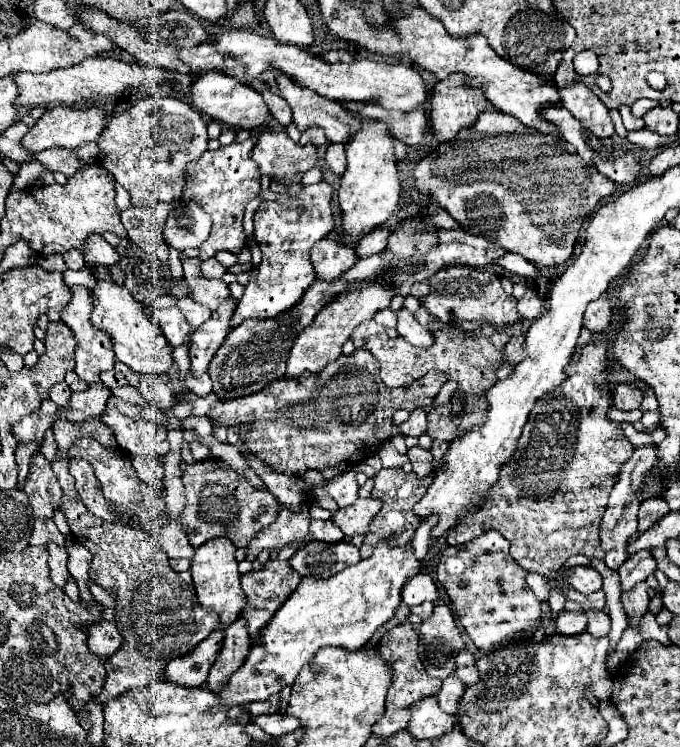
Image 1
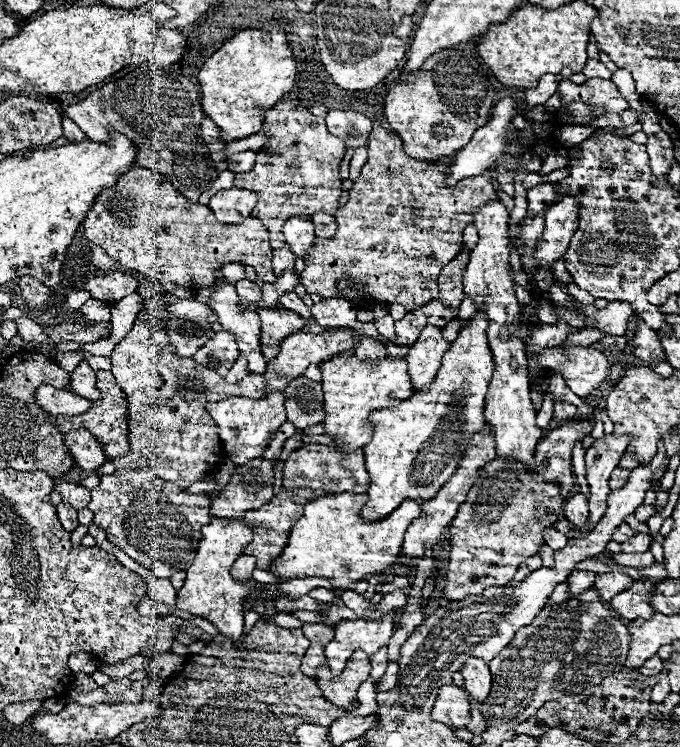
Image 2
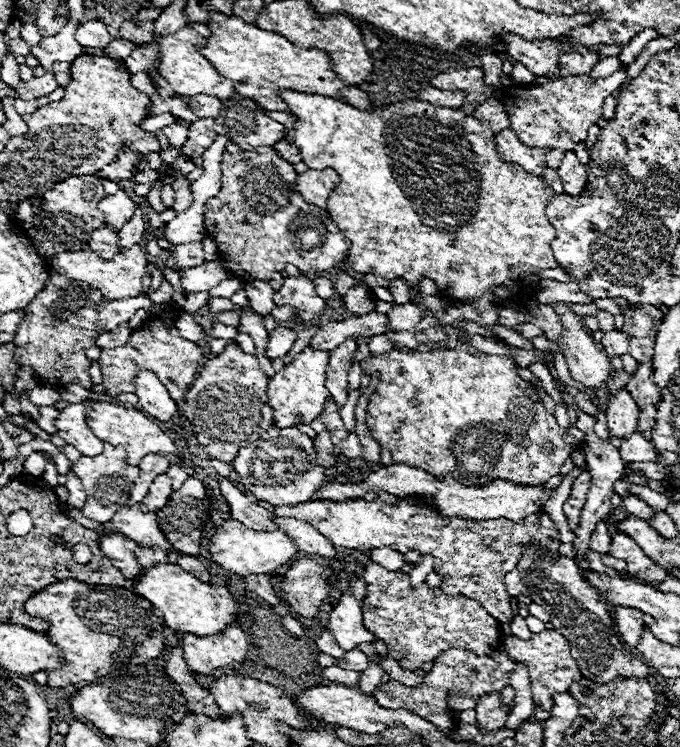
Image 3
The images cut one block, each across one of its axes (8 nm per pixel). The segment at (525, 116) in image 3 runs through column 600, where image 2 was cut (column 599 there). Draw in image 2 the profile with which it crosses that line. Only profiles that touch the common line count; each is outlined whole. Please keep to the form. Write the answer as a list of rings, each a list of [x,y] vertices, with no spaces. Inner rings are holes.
[[[590,78],[584,84],[572,84],[562,80],[558,84],[558,94],[562,96],[562,108],[574,100],[582,100],[594,106],[596,116],[604,112],[624,112],[628,108],[626,98],[618,92],[616,84],[602,78]]]

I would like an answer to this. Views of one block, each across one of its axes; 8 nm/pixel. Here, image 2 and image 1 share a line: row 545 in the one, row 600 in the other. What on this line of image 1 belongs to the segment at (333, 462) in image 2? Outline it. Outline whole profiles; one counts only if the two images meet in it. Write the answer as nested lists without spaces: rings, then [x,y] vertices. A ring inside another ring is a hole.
[[[270,558],[268,562],[264,562],[262,570],[250,570],[248,574],[242,576],[242,588],[244,588],[246,598],[248,598],[246,608],[242,612],[242,618],[248,624],[248,634],[250,634],[252,644],[258,642],[258,636],[260,636],[262,628],[266,628],[266,624],[270,624],[270,620],[274,618],[278,608],[296,590],[300,580],[302,580],[302,576],[298,576],[298,572],[294,572],[294,568],[290,568],[288,562],[286,560],[278,560],[278,558]]]

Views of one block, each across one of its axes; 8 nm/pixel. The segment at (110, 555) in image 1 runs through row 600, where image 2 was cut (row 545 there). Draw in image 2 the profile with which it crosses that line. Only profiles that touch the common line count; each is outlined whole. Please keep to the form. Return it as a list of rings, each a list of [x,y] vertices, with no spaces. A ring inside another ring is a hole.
[[[116,470],[114,474],[100,476],[100,484],[92,490],[92,502],[88,508],[94,512],[94,524],[106,530],[112,544],[158,578],[170,578],[174,572],[190,568],[202,540],[202,526],[210,524],[210,498],[204,492],[182,492],[174,484],[160,480],[152,470]]]

